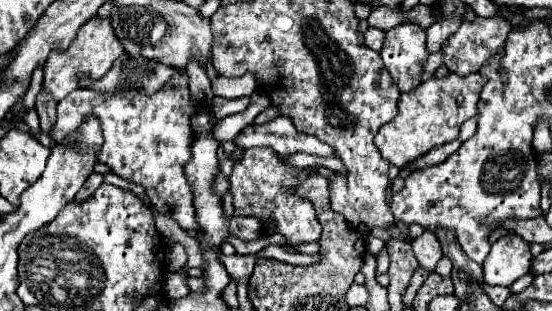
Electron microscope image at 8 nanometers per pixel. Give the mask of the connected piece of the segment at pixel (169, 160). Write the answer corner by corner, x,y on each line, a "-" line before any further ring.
178,69
178,73
172,77
172,81
168,85
164,85
158,93
154,93
152,97
144,97
140,93
136,93
134,89
130,91
120,91
116,95
104,95
104,93
96,93
96,91
88,91
88,89
76,89
70,95
66,95
64,99
58,101
56,105
56,127
52,127
50,139
52,141
66,141
66,135
72,133
74,129
80,127
80,123
84,121
84,117
92,113
100,119
102,123
102,131
104,131
104,145
98,153
98,161
106,163
116,175
134,181
136,185
142,185
146,189
148,199
166,215
170,215
174,221
178,221
178,225
186,231
188,229
196,229
198,223
194,219
194,205
192,205
192,191
190,185
184,177
184,163
190,159
190,145
192,145
192,129
190,129
190,115
194,113
194,103
190,99
190,91
188,91
188,77
184,71

